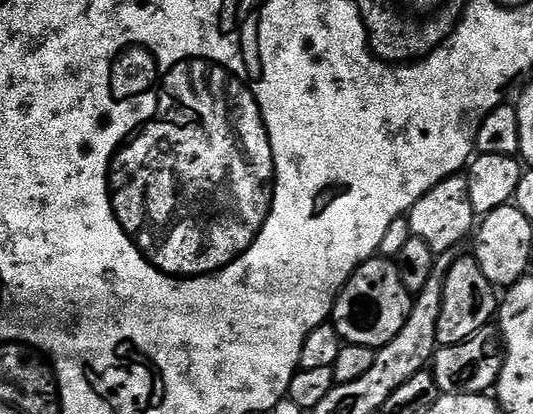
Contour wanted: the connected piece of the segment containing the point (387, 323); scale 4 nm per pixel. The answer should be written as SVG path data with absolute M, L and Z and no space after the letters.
M374 255L355 270L349 282L341 289L333 305L331 324L336 327L342 342L376 351L391 343L391 339L403 331L410 304L411 294L404 286L396 264L380 255Z

